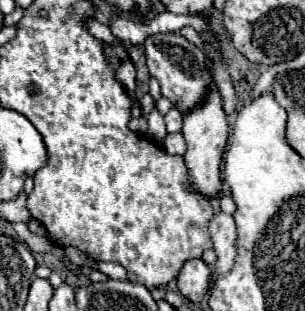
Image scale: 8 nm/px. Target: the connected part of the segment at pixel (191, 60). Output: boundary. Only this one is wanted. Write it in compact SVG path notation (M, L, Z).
M167 33L167 35L149 35L143 43L143 49L145 49L149 73L157 77L163 95L171 99L181 113L197 107L203 101L201 97L205 97L207 85L211 83L211 73L205 65L205 55L199 47L195 47L177 33Z

